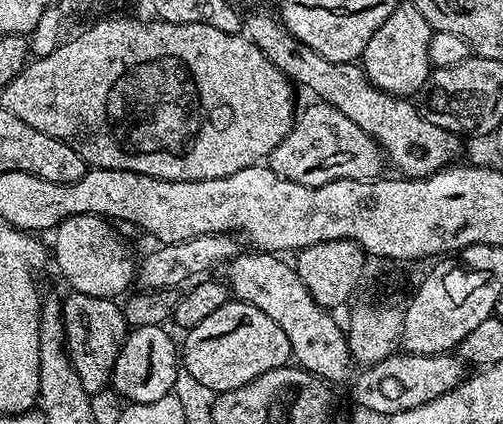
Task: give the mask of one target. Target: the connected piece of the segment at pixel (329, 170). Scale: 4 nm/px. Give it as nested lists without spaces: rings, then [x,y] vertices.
[[[320,101],[296,116],[291,133],[275,145],[267,166],[279,177],[299,185],[318,187],[340,179],[376,179],[382,174],[383,152],[377,143],[351,117],[343,117],[339,109]]]

